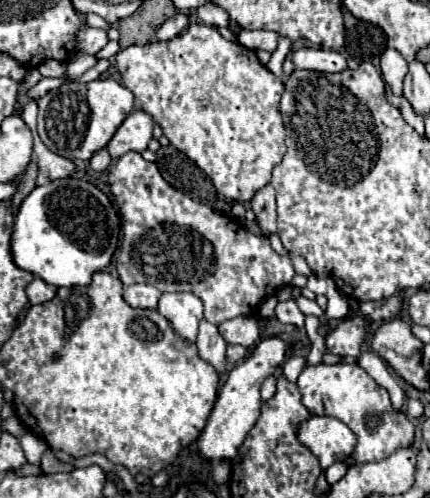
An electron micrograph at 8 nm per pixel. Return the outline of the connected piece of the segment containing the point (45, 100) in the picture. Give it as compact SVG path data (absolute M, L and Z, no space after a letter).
M95 79L89 83L63 83L61 87L45 93L39 99L37 131L49 151L65 159L91 159L93 153L103 149L115 135L117 127L133 111L133 93L113 81Z

